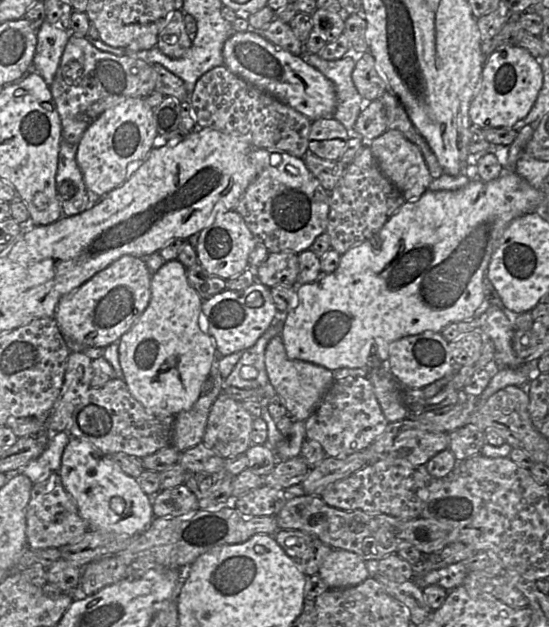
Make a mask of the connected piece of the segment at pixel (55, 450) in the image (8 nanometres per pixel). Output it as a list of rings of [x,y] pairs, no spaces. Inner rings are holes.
[[[66,432],[51,433],[45,451],[16,473],[26,475],[34,484],[45,480],[53,472],[59,473],[62,454],[71,438]]]

